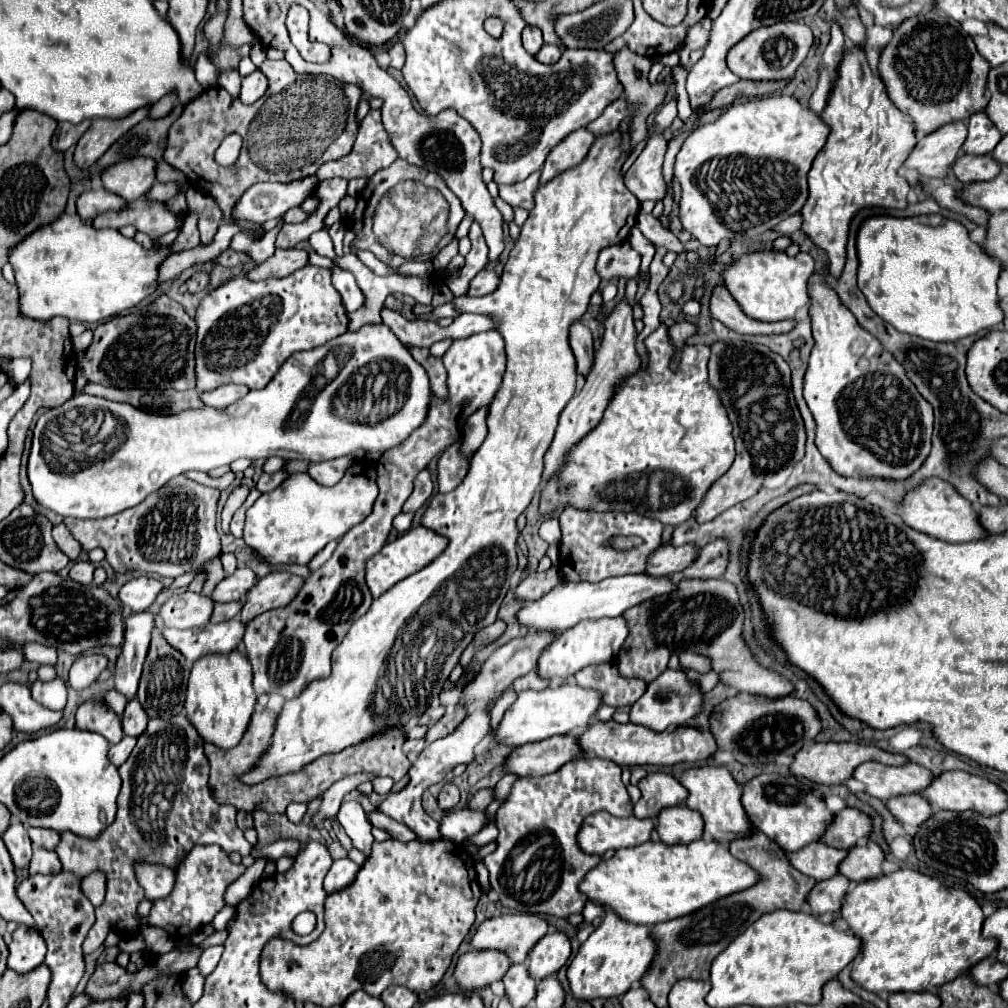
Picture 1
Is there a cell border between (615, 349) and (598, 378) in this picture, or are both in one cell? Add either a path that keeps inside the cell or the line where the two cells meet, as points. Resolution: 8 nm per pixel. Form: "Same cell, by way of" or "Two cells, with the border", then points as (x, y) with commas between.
Same cell, by way of (602, 363)

